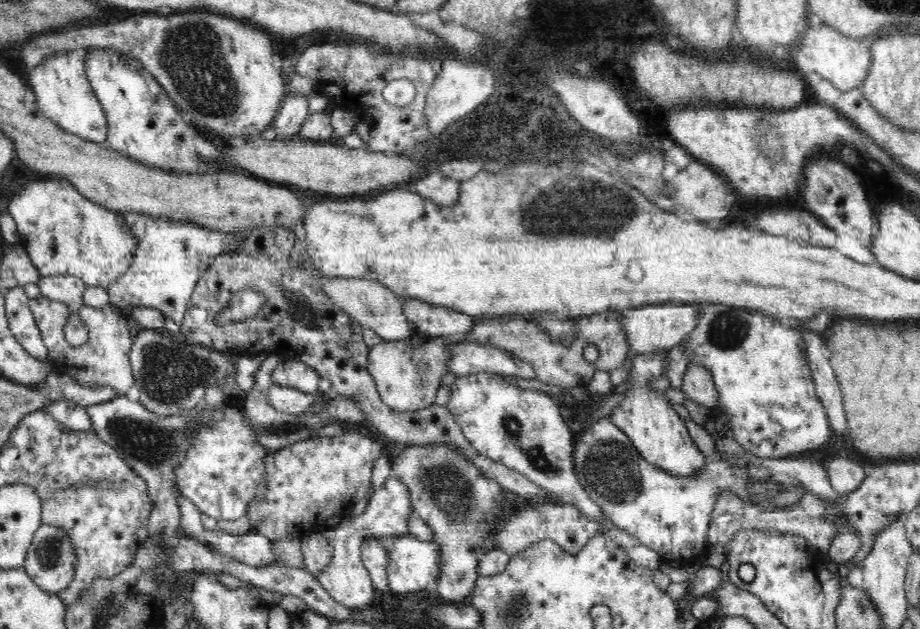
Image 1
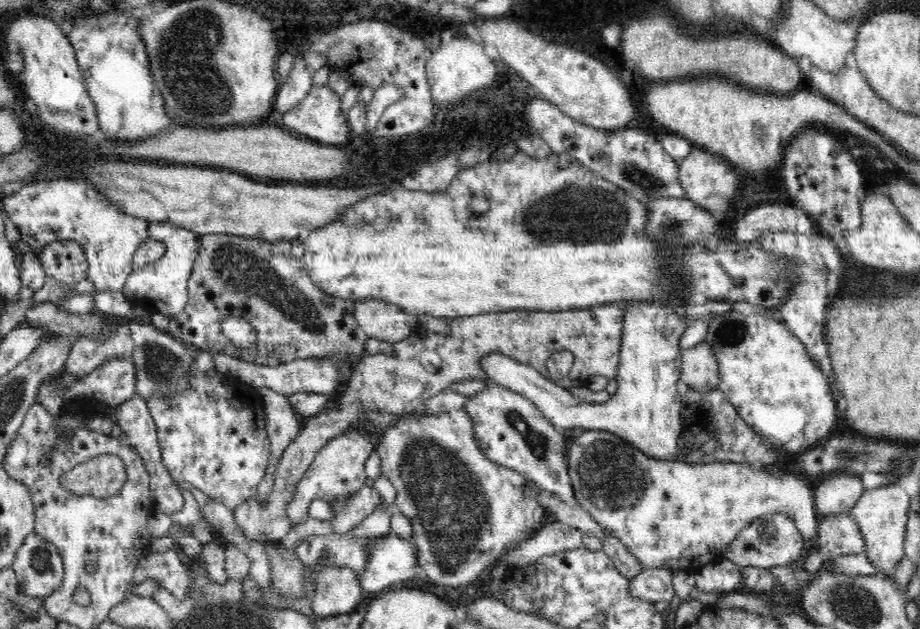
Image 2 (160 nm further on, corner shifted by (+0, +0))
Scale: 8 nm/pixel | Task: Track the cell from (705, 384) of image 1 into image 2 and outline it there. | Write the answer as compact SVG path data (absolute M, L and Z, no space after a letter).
M706 340L681 351L680 384L698 392L719 386L718 361Z

